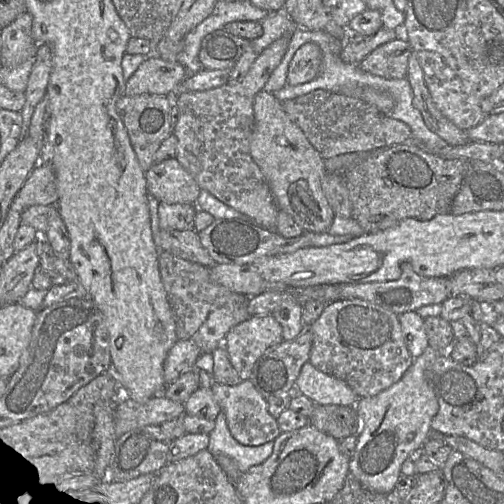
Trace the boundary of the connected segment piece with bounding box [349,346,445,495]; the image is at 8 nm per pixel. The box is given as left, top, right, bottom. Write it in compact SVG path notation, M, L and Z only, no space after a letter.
M430 346L417 358L399 381L389 388L371 397L362 397L356 403L356 411L360 418L360 431L357 435L357 444L353 456L349 459L349 472L367 489L388 494L391 492L401 474L401 466L407 457L419 449L430 437L431 420L437 414L439 405L433 390L425 379L425 370L429 368L439 354L445 351L436 351Z

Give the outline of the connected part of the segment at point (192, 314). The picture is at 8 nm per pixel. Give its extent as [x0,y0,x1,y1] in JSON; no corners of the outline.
[159,251,250,340]

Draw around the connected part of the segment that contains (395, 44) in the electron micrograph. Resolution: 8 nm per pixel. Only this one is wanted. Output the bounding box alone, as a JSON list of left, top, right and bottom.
[359,31,411,79]

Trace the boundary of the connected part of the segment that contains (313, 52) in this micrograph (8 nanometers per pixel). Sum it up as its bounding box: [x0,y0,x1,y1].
[287,43,321,86]

